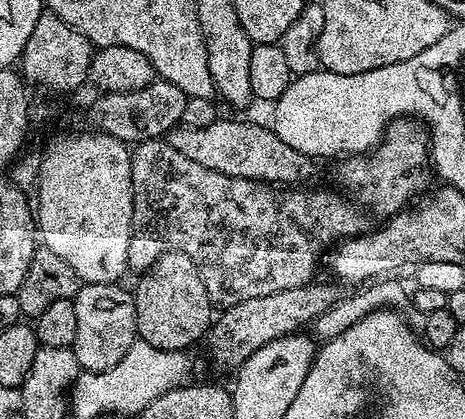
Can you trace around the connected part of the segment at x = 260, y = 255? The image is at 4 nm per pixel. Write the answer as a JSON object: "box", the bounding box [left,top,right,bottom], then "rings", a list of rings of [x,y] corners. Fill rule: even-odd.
{"box":[128,118,430,306],"rings":[[[412,118],[392,121],[372,151],[348,154],[339,161],[336,176],[348,200],[328,188],[273,186],[258,180],[234,180],[226,174],[218,174],[218,170],[206,170],[206,166],[190,162],[186,154],[178,154],[164,138],[144,140],[131,149],[131,154],[133,233],[128,254],[129,269],[143,274],[162,258],[162,254],[186,254],[194,266],[198,266],[202,286],[206,286],[206,294],[216,306],[231,306],[262,294],[303,288],[313,283],[315,276],[312,275],[320,255],[324,256],[337,242],[367,233],[372,216],[377,216],[380,222],[387,221],[430,188],[430,136]]]}

